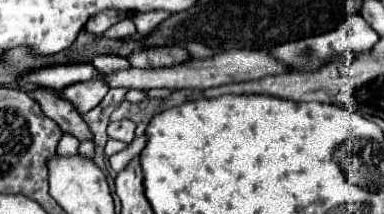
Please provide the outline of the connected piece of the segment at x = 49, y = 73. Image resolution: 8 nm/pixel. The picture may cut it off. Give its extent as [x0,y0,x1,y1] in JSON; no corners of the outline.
[18,64,96,88]

